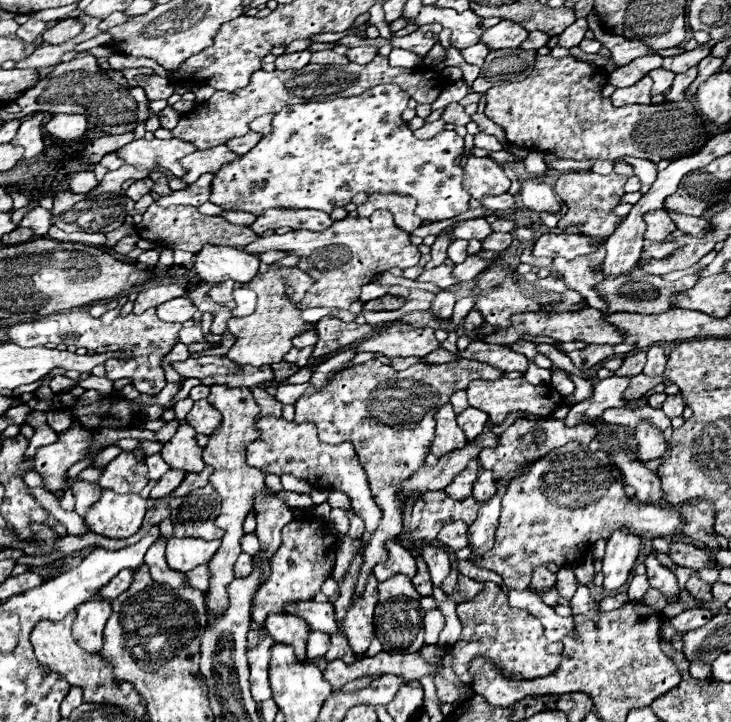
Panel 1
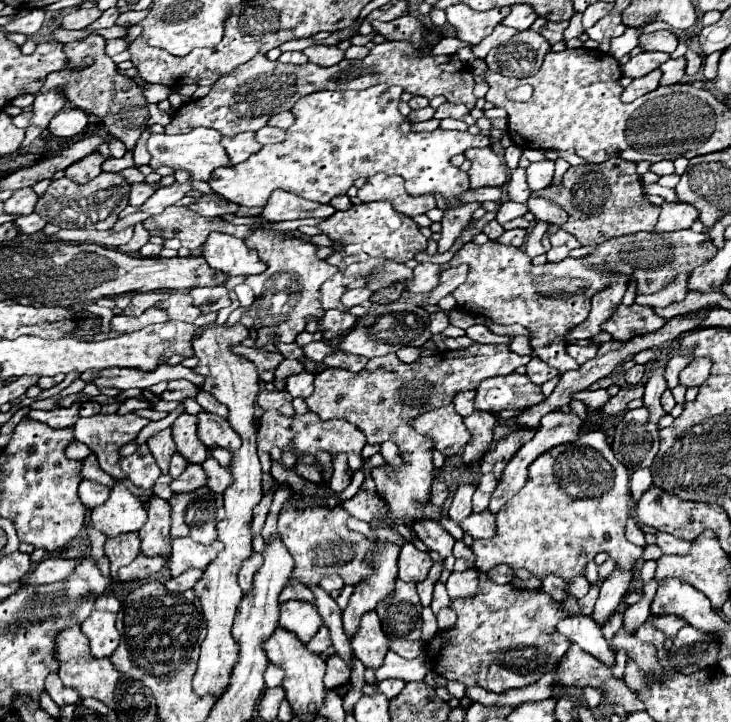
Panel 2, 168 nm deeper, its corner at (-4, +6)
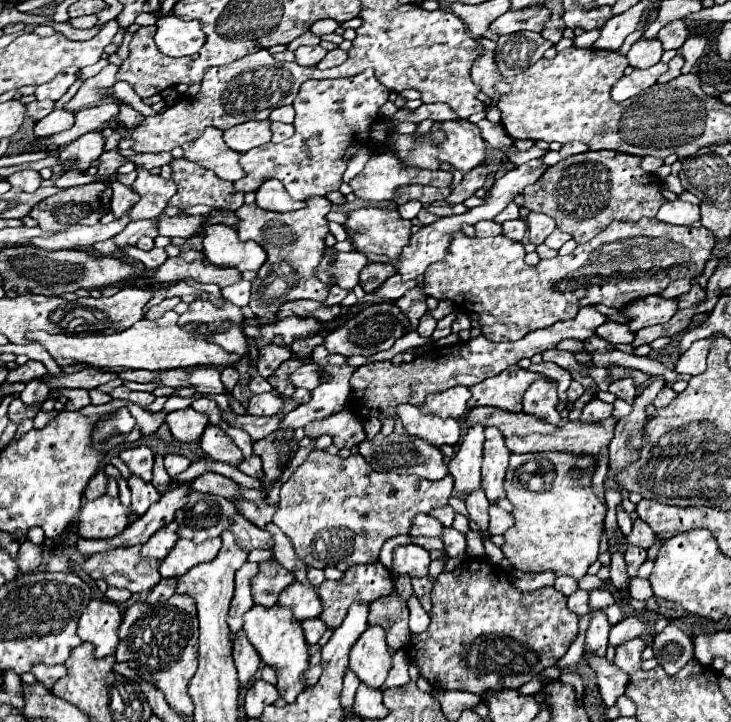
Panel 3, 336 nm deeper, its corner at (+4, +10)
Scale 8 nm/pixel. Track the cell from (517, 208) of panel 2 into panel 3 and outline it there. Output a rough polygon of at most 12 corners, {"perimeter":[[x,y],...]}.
{"perimeter":[[572,155],[524,191],[576,243],[656,217],[662,179],[642,157]]}

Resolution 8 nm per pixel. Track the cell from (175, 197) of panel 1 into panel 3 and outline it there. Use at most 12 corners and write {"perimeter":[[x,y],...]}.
{"perimeter":[[130,215],[108,225],[72,225],[30,245],[48,251],[88,249],[118,235]]}

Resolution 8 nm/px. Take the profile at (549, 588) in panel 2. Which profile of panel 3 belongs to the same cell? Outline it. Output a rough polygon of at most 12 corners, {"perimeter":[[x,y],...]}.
{"perimeter":[[556,577],[554,589],[570,597],[578,589],[576,579]]}

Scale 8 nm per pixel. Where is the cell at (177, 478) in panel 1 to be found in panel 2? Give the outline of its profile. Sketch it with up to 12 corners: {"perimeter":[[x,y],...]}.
{"perimeter":[[188,465],[170,483],[174,493],[204,487],[206,473],[202,465]]}

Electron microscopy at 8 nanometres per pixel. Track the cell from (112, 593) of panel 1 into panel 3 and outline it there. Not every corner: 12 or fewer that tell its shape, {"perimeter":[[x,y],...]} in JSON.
{"perimeter":[[178,523],[158,529],[142,547],[144,557],[164,559],[178,541]]}

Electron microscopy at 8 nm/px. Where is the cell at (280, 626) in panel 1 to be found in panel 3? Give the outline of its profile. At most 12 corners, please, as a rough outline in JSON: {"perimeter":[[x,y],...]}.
{"perimeter":[[288,585],[278,605],[298,621],[320,617],[322,601],[312,585]]}

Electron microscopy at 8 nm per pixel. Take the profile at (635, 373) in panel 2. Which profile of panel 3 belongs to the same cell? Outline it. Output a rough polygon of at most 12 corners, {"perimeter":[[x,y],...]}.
{"perimeter":[[620,379],[610,385],[610,393],[632,405],[636,387],[632,379]]}

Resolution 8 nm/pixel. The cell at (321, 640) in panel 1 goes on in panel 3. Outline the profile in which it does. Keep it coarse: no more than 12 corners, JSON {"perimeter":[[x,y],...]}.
{"perimeter":[[322,619],[302,621],[304,637],[316,645],[326,625]]}

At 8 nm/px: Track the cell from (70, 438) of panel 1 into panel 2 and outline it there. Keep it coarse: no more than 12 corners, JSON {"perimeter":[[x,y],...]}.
{"perimeter":[[94,453],[82,459],[83,479],[112,489],[116,479],[100,469]]}

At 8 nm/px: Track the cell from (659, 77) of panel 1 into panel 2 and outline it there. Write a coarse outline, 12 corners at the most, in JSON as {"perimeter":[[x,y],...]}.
{"perimeter":[[668,59],[660,71],[660,85],[684,79],[686,59]]}

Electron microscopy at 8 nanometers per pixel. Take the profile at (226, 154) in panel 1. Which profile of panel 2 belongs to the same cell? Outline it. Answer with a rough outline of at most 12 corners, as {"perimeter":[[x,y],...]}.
{"perimeter":[[254,133],[222,137],[230,165],[246,161],[262,145]]}

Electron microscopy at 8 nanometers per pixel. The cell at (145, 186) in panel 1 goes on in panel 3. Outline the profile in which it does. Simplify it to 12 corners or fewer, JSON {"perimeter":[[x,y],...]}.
{"perimeter":[[112,183],[112,213],[120,219],[138,203],[138,193]]}

